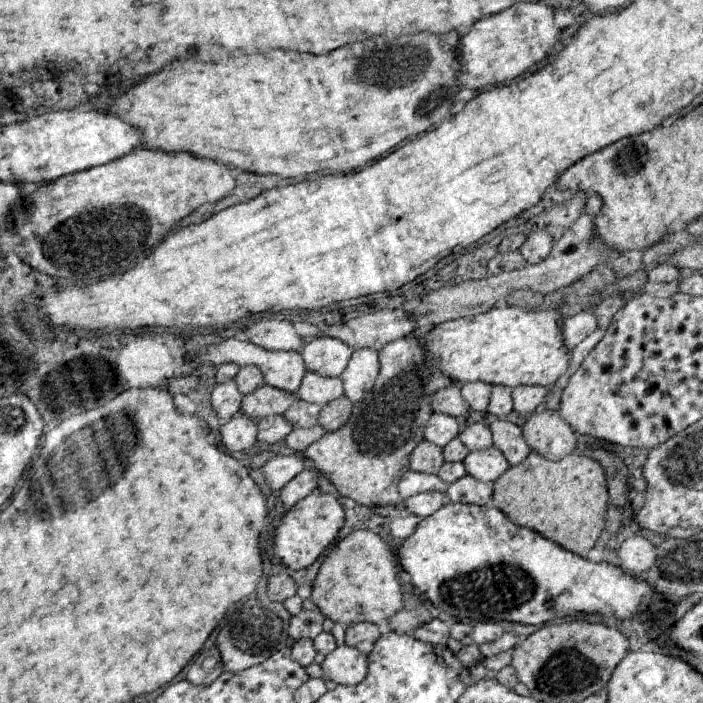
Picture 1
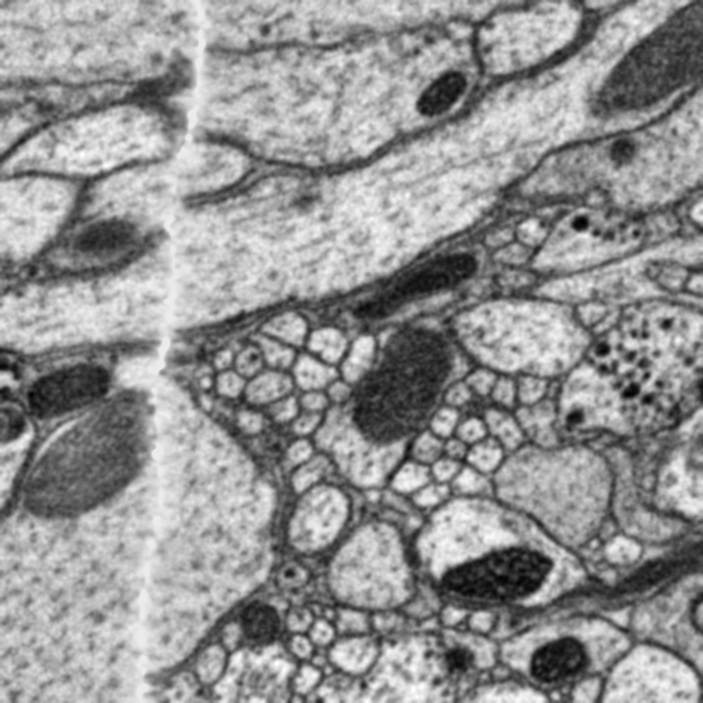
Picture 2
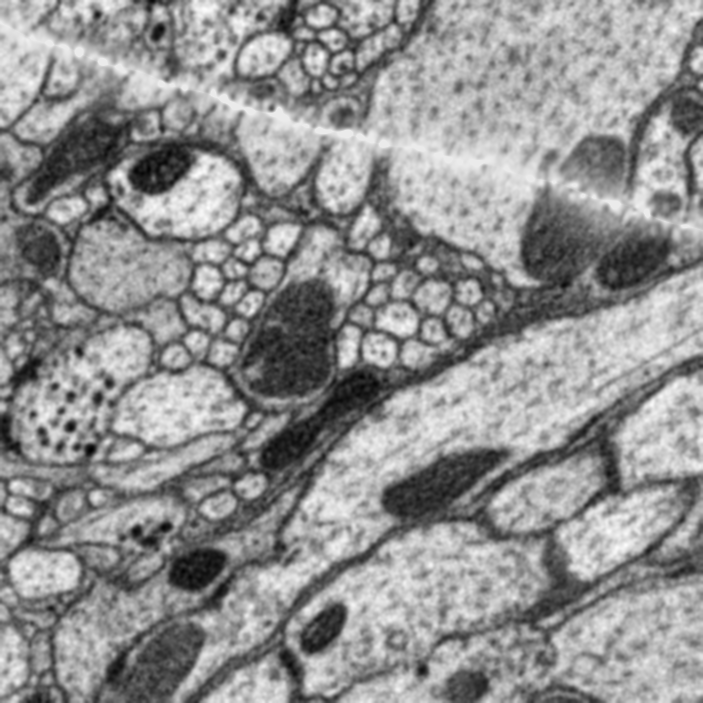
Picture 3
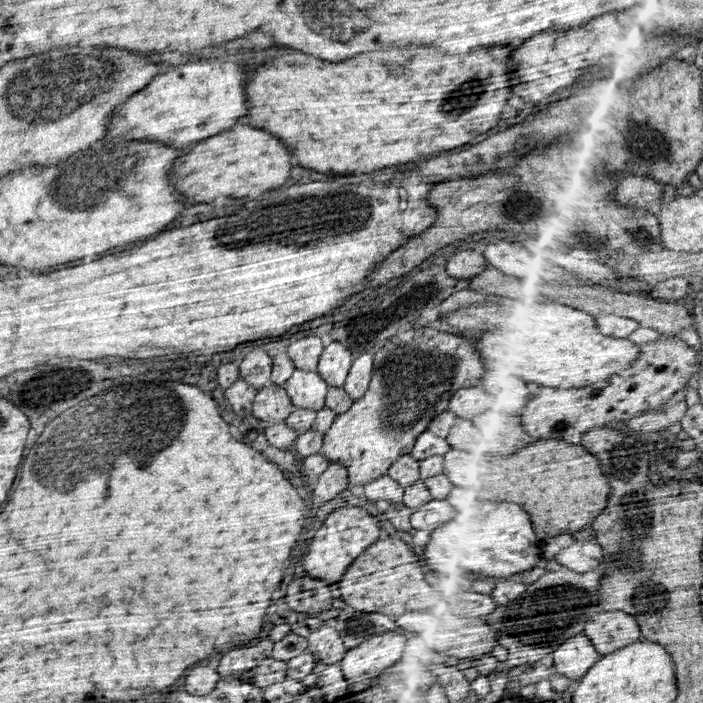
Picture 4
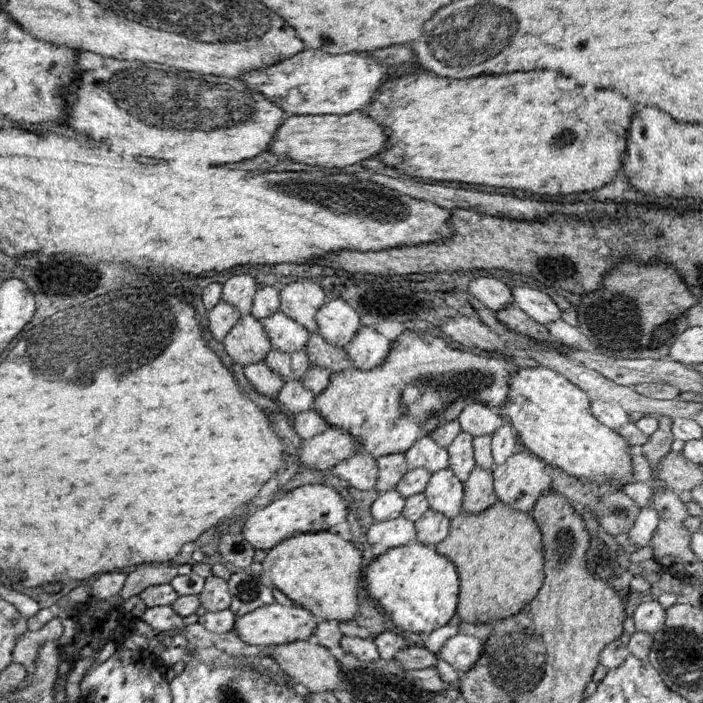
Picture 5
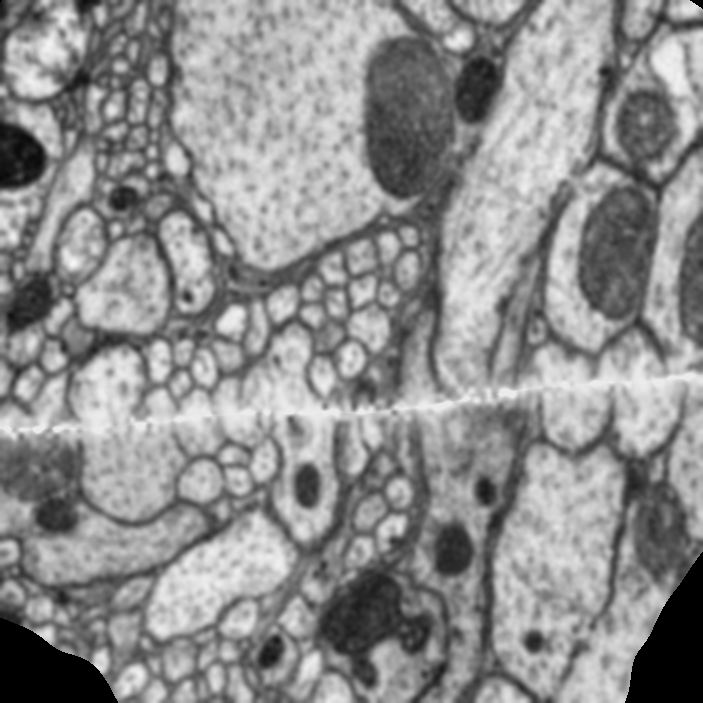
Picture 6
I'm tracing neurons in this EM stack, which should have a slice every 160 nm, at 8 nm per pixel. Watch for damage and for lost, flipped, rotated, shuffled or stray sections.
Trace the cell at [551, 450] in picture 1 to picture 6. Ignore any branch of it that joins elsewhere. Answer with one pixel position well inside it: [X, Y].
[195, 436]

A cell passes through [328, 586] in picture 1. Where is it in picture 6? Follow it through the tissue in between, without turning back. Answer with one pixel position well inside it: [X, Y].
[129, 293]

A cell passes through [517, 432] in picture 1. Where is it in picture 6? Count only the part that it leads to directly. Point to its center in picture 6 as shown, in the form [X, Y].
[244, 429]

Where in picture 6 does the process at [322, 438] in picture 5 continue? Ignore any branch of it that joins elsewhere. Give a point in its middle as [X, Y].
[255, 339]

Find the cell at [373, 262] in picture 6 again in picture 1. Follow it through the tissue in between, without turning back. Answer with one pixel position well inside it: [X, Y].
[265, 401]

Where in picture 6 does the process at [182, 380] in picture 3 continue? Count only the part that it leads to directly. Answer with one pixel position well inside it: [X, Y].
[251, 555]

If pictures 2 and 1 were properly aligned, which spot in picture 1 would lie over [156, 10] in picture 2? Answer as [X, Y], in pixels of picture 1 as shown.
[156, 2]

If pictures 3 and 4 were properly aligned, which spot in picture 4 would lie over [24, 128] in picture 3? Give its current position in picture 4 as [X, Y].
[624, 631]

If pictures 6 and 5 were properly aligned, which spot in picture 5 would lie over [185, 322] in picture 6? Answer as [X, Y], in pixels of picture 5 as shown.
[358, 516]

